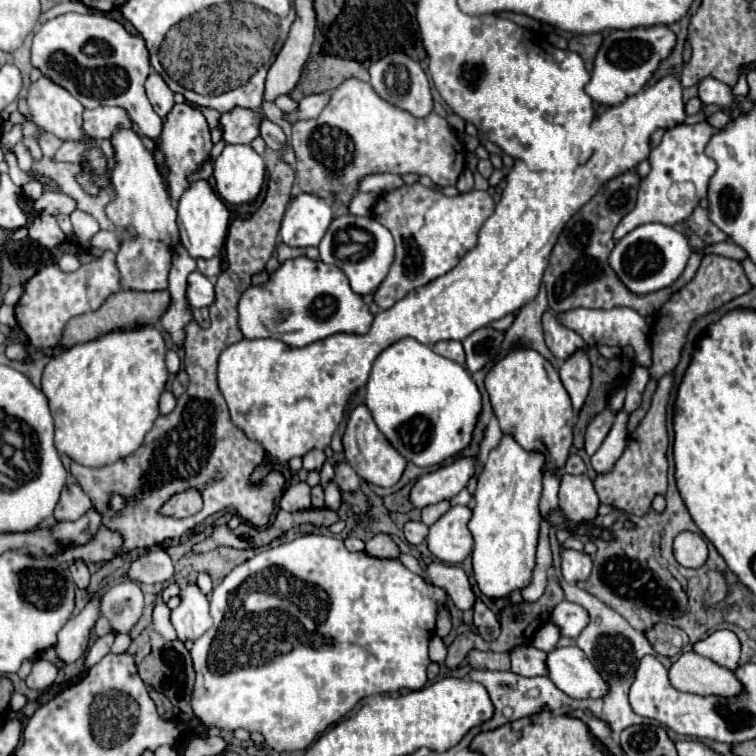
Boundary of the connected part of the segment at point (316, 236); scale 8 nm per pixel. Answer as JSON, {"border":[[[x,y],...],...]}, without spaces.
{"border":[[[295,193],[281,223],[281,241],[291,247],[319,245],[333,221],[333,209],[321,197],[311,193]]]}

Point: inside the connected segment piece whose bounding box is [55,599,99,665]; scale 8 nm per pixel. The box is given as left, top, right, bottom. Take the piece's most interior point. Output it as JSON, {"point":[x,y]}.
{"point":[72,641]}

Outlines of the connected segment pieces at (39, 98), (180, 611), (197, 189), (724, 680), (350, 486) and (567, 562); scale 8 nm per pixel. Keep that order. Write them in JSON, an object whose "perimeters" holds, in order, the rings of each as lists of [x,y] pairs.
{"perimeters":[[[[41,77],[27,89],[27,105],[35,125],[63,141],[77,141],[85,135],[81,127],[83,105],[49,77]]],[[[187,585],[179,595],[181,605],[171,611],[171,623],[177,631],[177,639],[195,641],[211,627],[209,601],[195,585]]],[[[195,181],[181,195],[177,203],[177,227],[181,233],[183,247],[191,253],[193,259],[211,259],[221,253],[227,227],[229,227],[229,209],[227,205],[213,193],[207,181]]],[[[693,651],[681,653],[673,661],[669,669],[669,681],[679,691],[699,693],[699,695],[711,693],[711,695],[731,697],[741,689],[733,671]]],[[[341,463],[335,467],[335,483],[339,485],[341,491],[347,491],[347,493],[357,493],[359,491],[359,475],[351,469],[351,465],[347,463]]],[[[561,547],[561,575],[565,581],[585,581],[591,573],[591,557],[587,553]]]]}

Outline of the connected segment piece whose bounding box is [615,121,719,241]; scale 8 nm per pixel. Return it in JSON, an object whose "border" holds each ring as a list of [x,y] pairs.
{"border":[[[707,121],[687,125],[679,123],[673,129],[667,129],[661,143],[651,151],[649,175],[641,181],[639,193],[637,193],[637,205],[635,209],[623,217],[623,221],[615,229],[615,241],[625,237],[629,231],[643,223],[663,223],[663,225],[677,225],[691,217],[693,209],[699,205],[701,199],[707,197],[709,179],[713,177],[717,165],[705,155],[705,145],[711,141],[711,137],[719,133],[713,125]]]}

